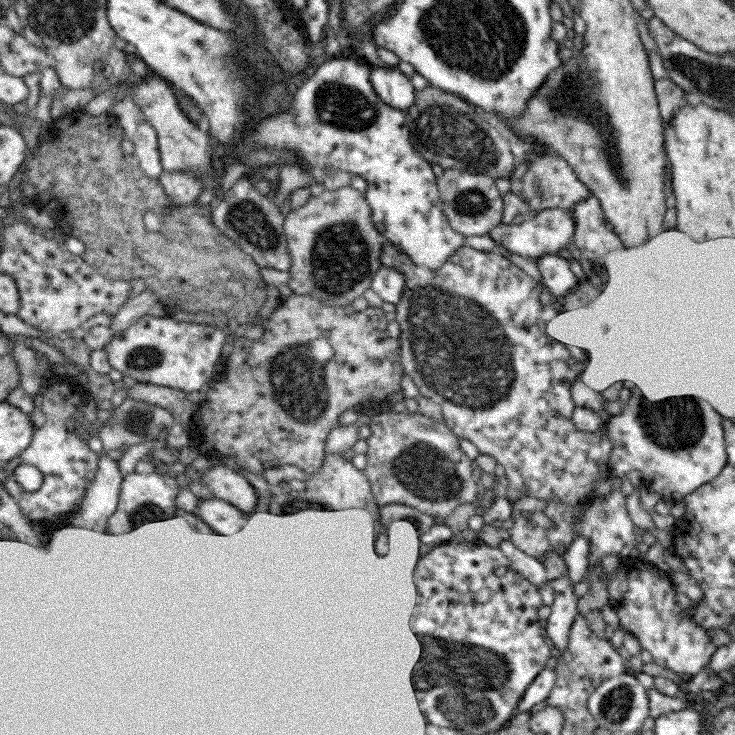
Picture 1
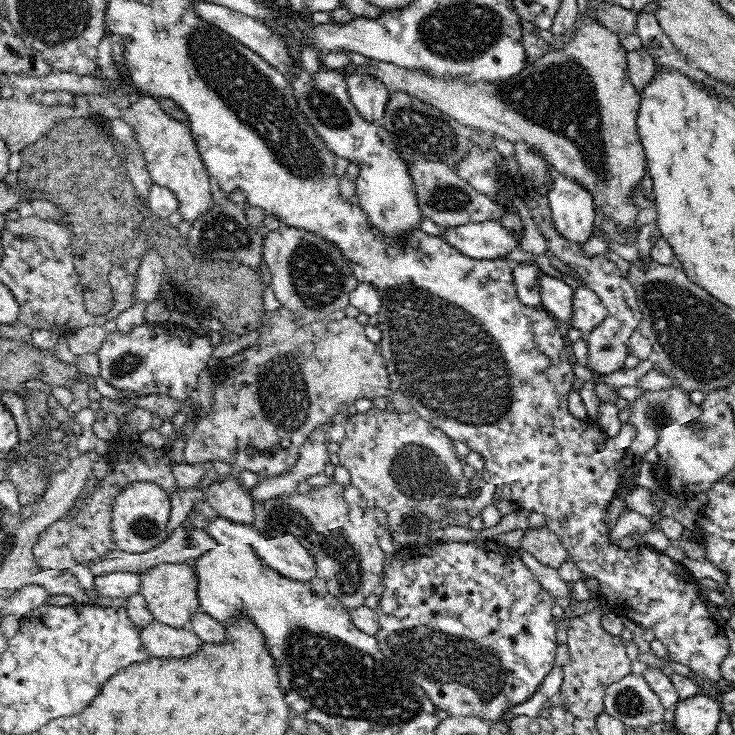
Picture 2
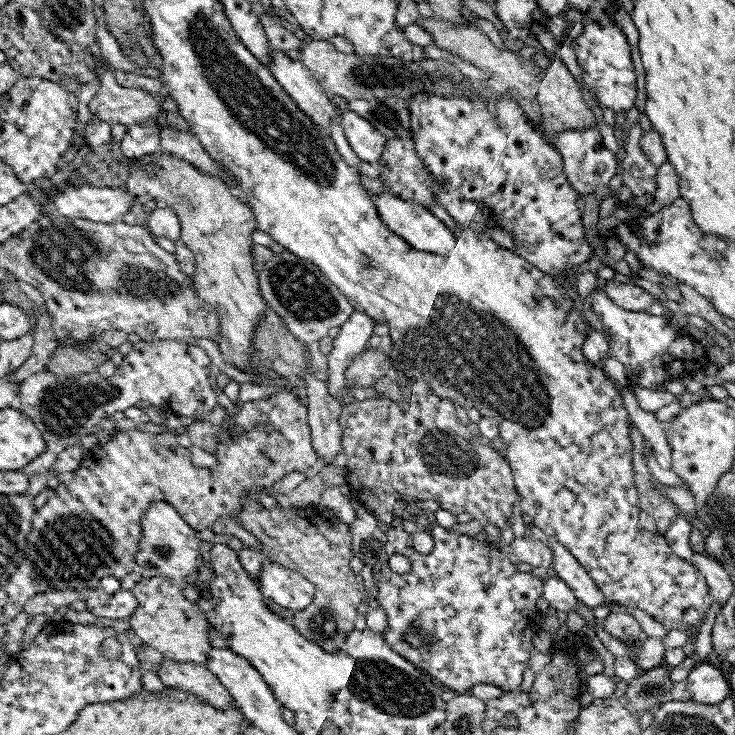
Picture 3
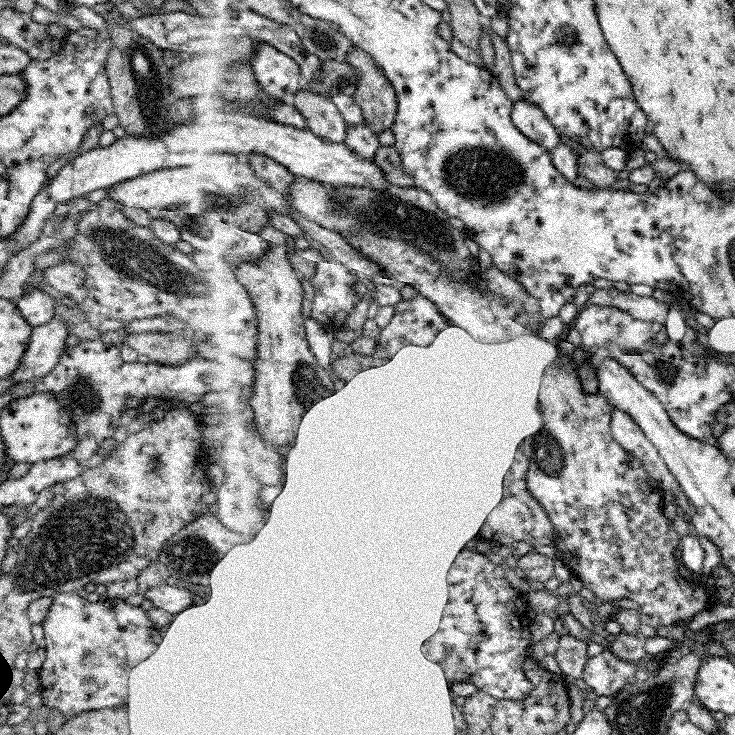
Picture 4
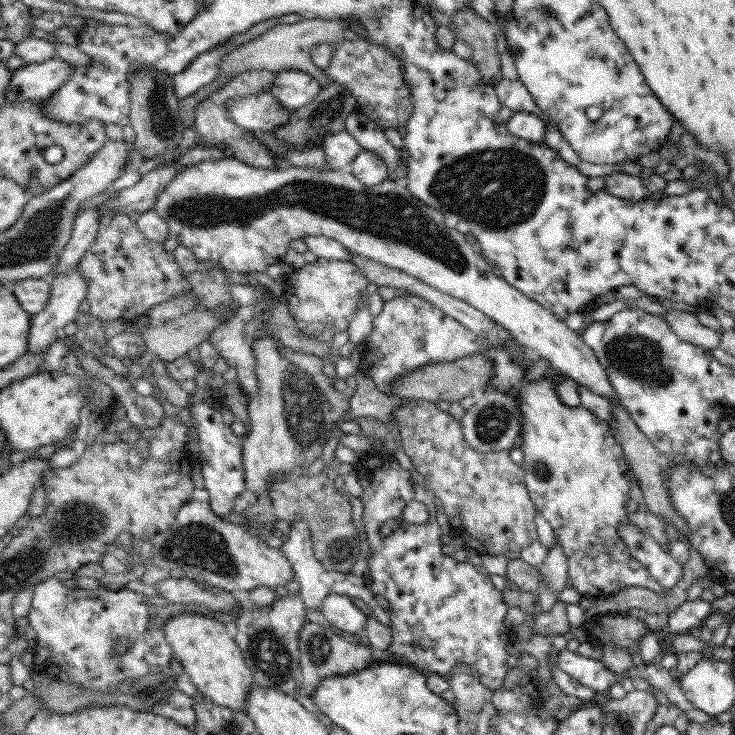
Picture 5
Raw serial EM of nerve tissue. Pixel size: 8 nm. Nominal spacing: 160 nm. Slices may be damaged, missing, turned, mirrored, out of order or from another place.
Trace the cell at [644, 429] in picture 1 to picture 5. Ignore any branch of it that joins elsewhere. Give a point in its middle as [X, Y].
[734, 448]

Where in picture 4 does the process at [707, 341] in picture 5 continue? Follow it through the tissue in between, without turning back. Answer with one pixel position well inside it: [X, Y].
[649, 309]

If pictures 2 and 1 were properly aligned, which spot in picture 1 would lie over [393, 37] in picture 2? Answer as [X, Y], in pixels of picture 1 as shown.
[406, 34]

